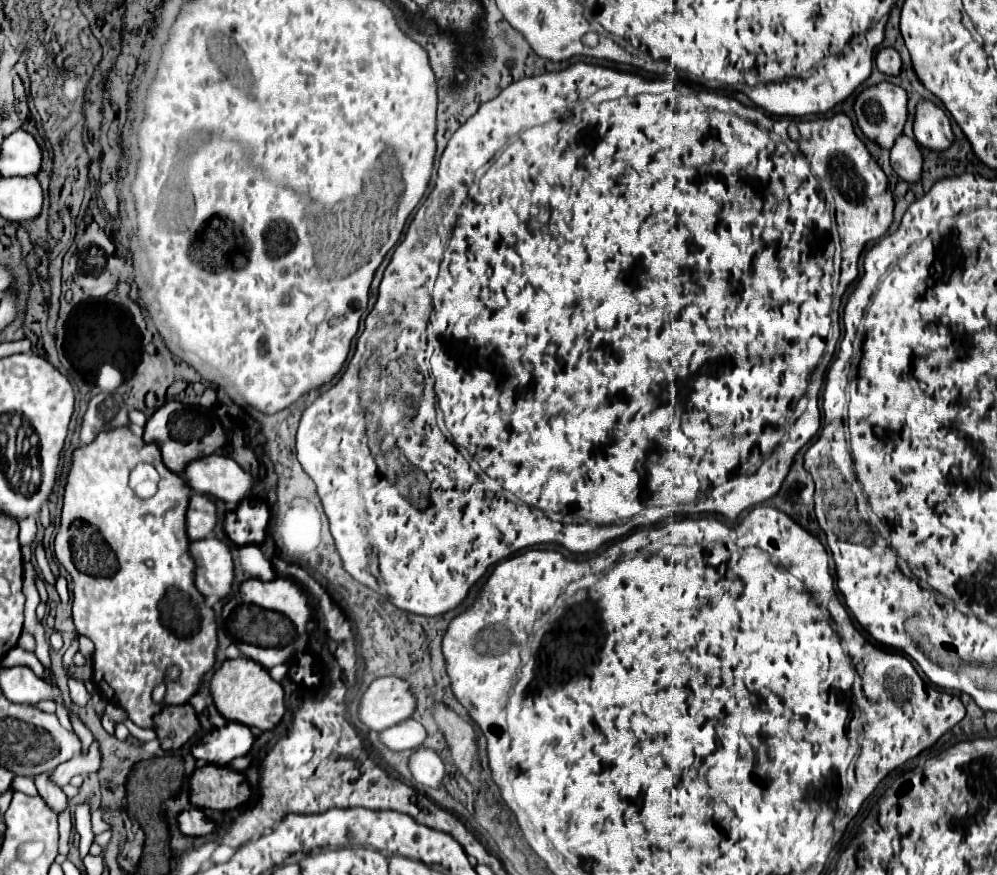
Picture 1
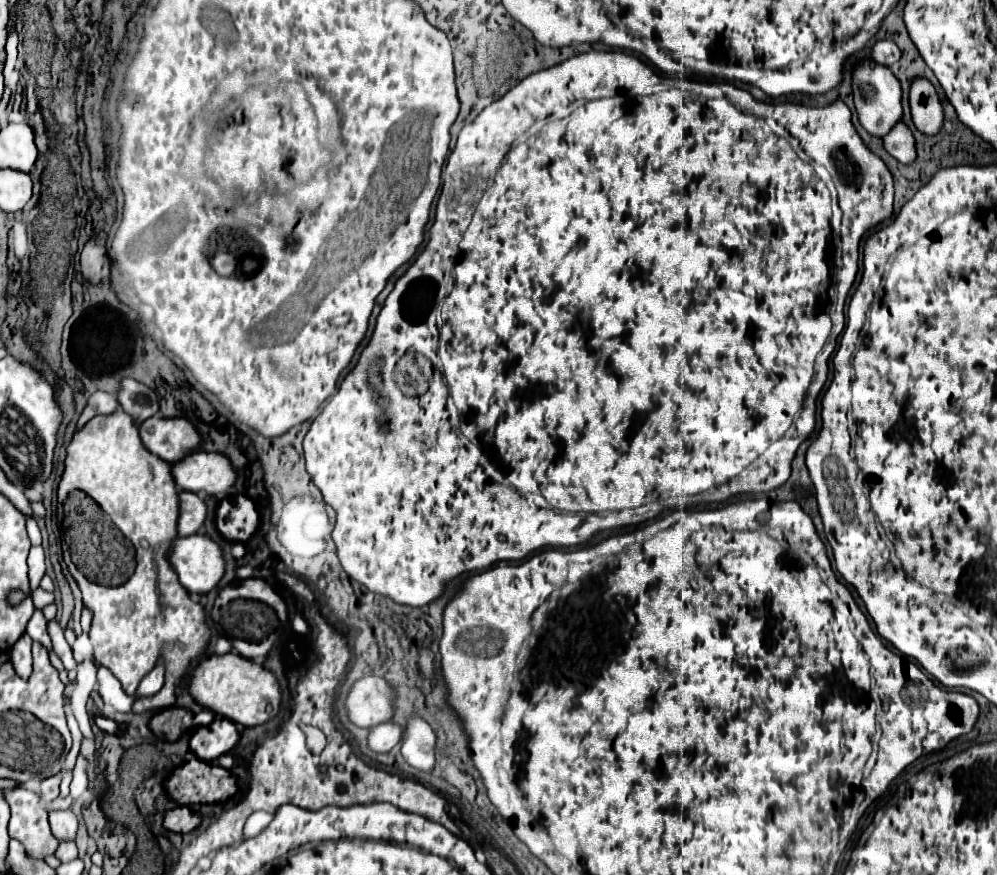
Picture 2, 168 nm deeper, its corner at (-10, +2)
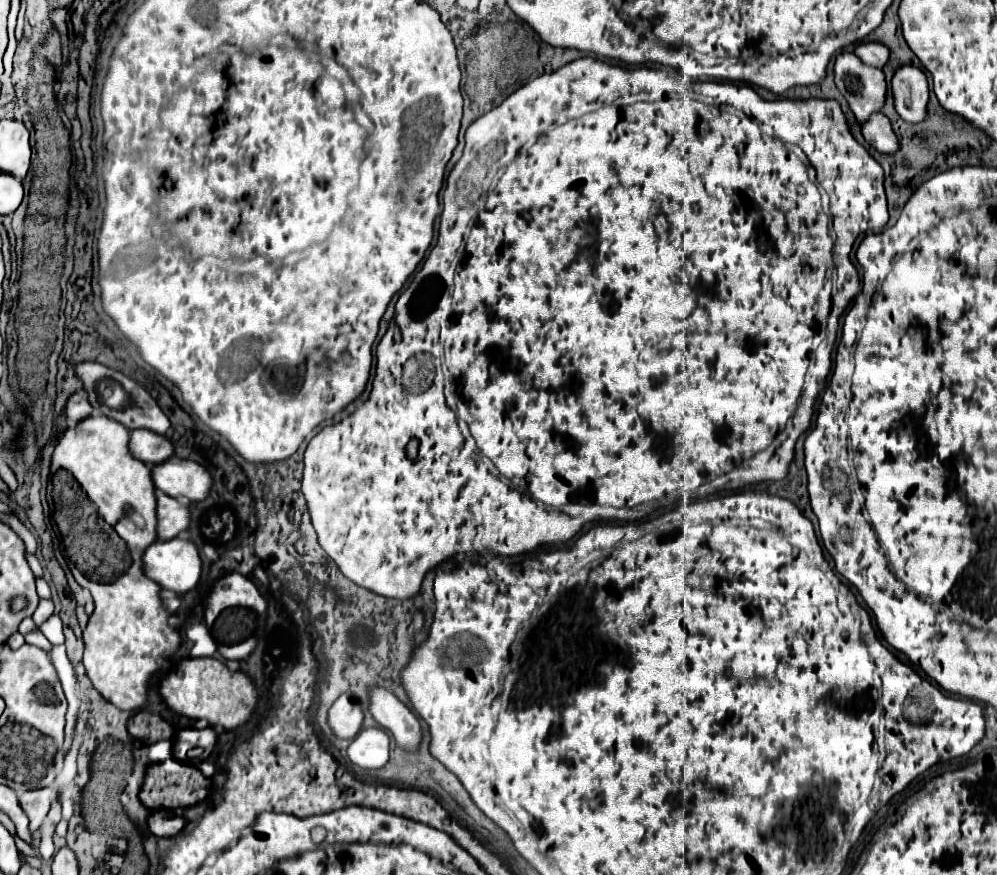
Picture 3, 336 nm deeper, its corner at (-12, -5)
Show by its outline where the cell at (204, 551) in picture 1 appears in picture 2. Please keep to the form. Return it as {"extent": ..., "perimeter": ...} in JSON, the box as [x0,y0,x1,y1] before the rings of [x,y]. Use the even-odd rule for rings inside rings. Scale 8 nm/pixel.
{"extent":[170,534,226,594],"perimeter":[[[194,534],[188,538],[178,538],[170,550],[170,562],[178,572],[180,584],[192,594],[208,594],[218,586],[226,572],[226,560],[222,548],[206,534]]]}

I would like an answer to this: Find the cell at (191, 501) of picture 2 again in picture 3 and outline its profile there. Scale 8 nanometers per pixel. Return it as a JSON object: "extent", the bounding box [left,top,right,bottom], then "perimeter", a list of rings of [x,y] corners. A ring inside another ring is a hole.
{"extent":[156,491,190,539],"perimeter":[[[156,491],[156,519],[158,519],[158,539],[172,539],[188,529],[190,511],[180,501]]]}

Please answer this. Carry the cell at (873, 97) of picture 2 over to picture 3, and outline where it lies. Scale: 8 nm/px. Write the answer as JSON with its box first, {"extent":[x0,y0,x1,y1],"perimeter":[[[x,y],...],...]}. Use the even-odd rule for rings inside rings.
{"extent":[834,51,886,123],"perimeter":[[[842,51],[836,55],[834,83],[860,123],[874,111],[882,111],[886,97],[884,73],[862,63],[854,53]]]}

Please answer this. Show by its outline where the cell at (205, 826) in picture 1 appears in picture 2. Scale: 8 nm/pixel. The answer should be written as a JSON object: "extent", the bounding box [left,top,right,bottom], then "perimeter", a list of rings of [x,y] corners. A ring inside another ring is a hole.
{"extent":[164,806,200,834],"perimeter":[[[176,806],[170,808],[164,816],[164,826],[170,832],[180,832],[180,834],[188,834],[192,830],[196,830],[200,824],[200,814],[194,812],[188,806]]]}

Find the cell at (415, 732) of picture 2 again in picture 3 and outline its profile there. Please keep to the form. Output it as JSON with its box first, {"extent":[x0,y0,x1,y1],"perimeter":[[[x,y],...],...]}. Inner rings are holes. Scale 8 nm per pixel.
{"extent":[368,687,420,751],"perimeter":[[[370,687],[368,689],[368,711],[378,721],[380,727],[388,729],[396,743],[406,749],[414,751],[420,743],[420,723],[414,713],[394,697],[384,687]]]}

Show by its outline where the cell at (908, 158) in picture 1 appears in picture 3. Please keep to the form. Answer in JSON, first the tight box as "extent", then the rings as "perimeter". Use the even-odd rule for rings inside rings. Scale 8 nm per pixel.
{"extent":[862,113,898,153],"perimeter":[[[876,113],[872,115],[872,119],[868,119],[868,123],[862,123],[862,135],[864,139],[882,153],[894,153],[898,149],[898,139],[892,131],[892,125],[888,121],[888,117],[884,113]]]}

